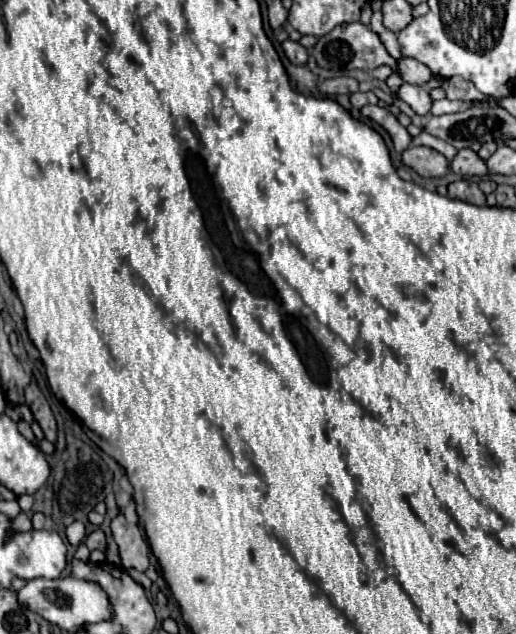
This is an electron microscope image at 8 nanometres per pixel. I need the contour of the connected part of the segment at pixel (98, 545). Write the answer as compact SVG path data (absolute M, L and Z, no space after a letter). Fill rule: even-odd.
M96 529L94 533L90 533L86 539L84 539L84 543L86 543L86 547L90 549L90 551L94 551L94 549L106 549L106 537L104 537L104 533L100 531L100 529Z

